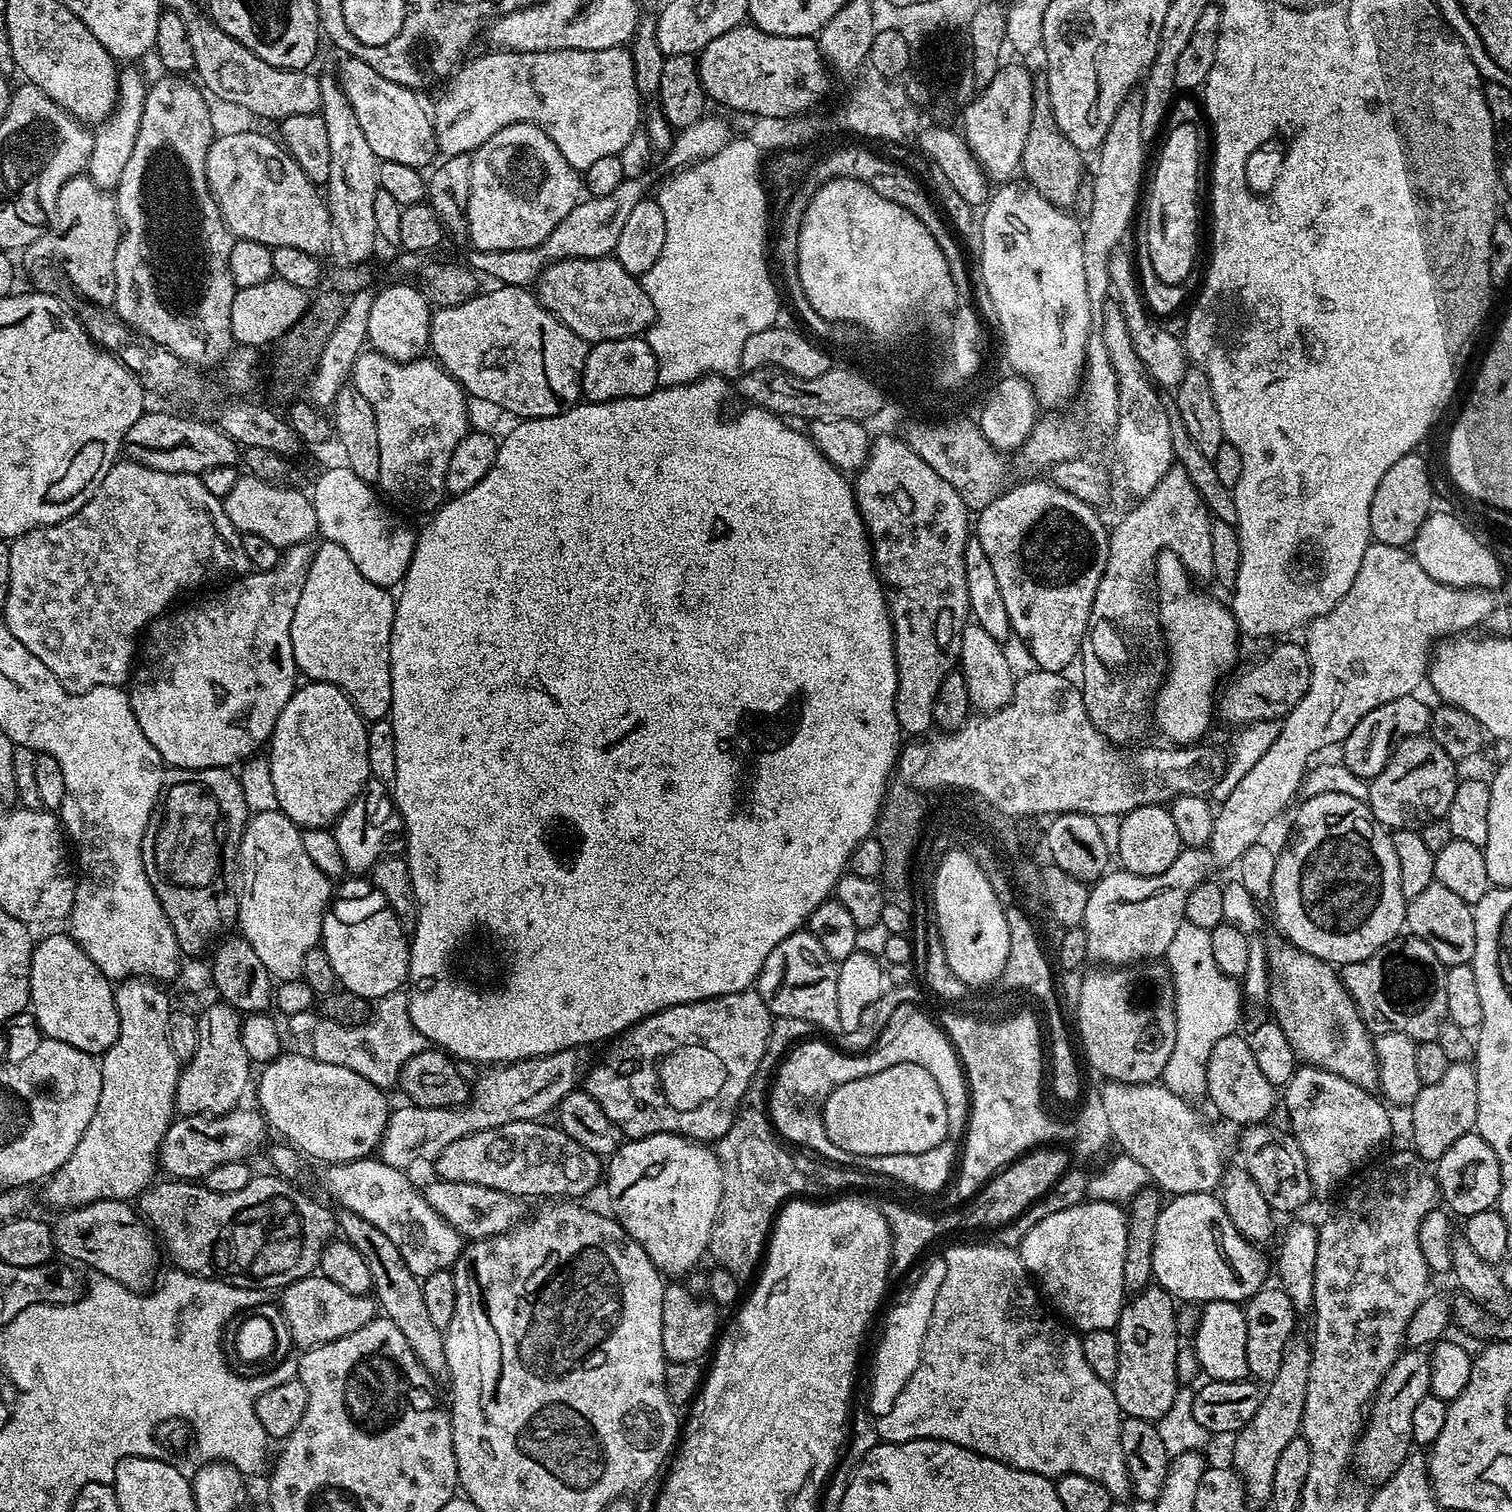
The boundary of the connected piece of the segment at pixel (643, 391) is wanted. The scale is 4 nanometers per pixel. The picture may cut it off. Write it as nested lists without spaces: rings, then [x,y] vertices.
[[[627,336],[617,340],[598,340],[589,347],[581,370],[580,390],[585,401],[601,404],[607,400],[649,396],[657,387],[658,362],[647,339]]]

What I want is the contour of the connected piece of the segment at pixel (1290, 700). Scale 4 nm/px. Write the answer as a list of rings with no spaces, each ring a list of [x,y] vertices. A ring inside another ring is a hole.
[[[1280,642],[1265,660],[1260,660],[1249,672],[1244,672],[1218,700],[1218,716],[1228,724],[1247,726],[1259,720],[1280,720],[1302,699],[1312,677],[1312,667],[1303,643]]]

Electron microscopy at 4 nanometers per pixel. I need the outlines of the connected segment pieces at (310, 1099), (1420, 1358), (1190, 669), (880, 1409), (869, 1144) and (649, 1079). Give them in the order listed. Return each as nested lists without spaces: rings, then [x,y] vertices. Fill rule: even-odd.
[[[282,1054],[277,1060],[263,1065],[259,1072],[260,1085],[256,1088],[256,1096],[260,1099],[259,1111],[265,1121],[271,1127],[273,1124],[284,1135],[281,1137],[299,1149],[305,1157],[314,1156],[318,1160],[324,1160],[323,1162],[340,1164],[343,1160],[371,1157],[379,1149],[384,1127],[388,1125],[390,1107],[388,1108],[388,1100],[384,1097],[387,1096],[385,1089],[362,1078],[362,1074],[354,1074],[354,1070],[346,1070],[346,1066],[318,1062],[311,1054]]]
[[[1408,1348],[1401,1351],[1384,1375],[1384,1381],[1376,1389],[1354,1453],[1355,1471],[1365,1481],[1373,1480],[1373,1485],[1376,1486],[1383,1484],[1395,1474],[1413,1451],[1414,1426],[1410,1423],[1410,1418],[1414,1418],[1414,1409],[1417,1408],[1418,1402],[1422,1402],[1422,1398],[1430,1394],[1431,1365],[1429,1353],[1424,1348]]]
[[[1164,550],[1156,557],[1154,563],[1154,574],[1156,572],[1156,596],[1160,599],[1160,610],[1158,609],[1158,627],[1162,633],[1162,644],[1166,649],[1166,658],[1168,654],[1168,677],[1163,677],[1162,687],[1155,693],[1154,696],[1154,724],[1160,727],[1160,732],[1165,736],[1165,741],[1171,742],[1176,746],[1192,746],[1197,743],[1196,740],[1208,727],[1212,724],[1212,716],[1214,720],[1214,697],[1217,695],[1216,683],[1231,670],[1236,664],[1236,636],[1238,637],[1238,629],[1236,627],[1236,620],[1232,617],[1231,611],[1227,607],[1224,608],[1212,596],[1207,596],[1204,592],[1199,592],[1198,589],[1192,588],[1193,581],[1187,569],[1184,568],[1183,562],[1179,560],[1174,553]]]
[[[943,1255],[932,1257],[918,1280],[899,1298],[886,1318],[884,1332],[872,1362],[870,1392],[866,1400],[867,1409],[876,1418],[885,1416],[893,1409],[898,1394],[917,1369],[922,1346],[925,1344],[926,1330],[929,1329],[930,1316],[934,1310],[934,1301],[943,1279],[946,1278],[947,1265]]]
[[[892,1064],[886,1070],[878,1070],[878,1074],[863,1076],[854,1082],[838,1086],[828,1093],[822,1115],[826,1134],[834,1146],[842,1146],[842,1150],[863,1156],[922,1154],[926,1150],[934,1150],[934,1146],[950,1136],[942,1090],[938,1090],[938,1082],[930,1078],[930,1070],[922,1070],[922,1066],[917,1064]]]
[[[755,990],[731,992],[714,1000],[695,1000],[689,1004],[673,1004],[672,1007],[664,1008],[652,1016],[645,1016],[639,1024],[623,1033],[628,1038],[628,1044],[624,1044],[624,1056],[632,1056],[632,1060],[624,1060],[624,1064],[608,1064],[608,1068],[602,1068],[597,1063],[586,1076],[592,1082],[592,1089],[588,1093],[599,1102],[602,1110],[606,1110],[606,1118],[616,1123],[628,1140],[641,1140],[644,1136],[653,1136],[659,1132],[675,1132],[678,1136],[687,1136],[693,1142],[721,1140],[730,1130],[731,1124],[738,1118],[736,1107],[739,1106],[740,1099],[747,1094],[748,1087],[752,1084],[752,1075],[760,1072],[762,1054],[768,1045],[768,1035],[772,1033],[773,1019],[766,1002],[762,1002],[759,992]]]

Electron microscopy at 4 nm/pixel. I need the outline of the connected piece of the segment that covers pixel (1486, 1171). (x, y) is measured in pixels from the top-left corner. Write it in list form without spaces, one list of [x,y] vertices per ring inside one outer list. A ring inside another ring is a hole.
[[[1478,1134],[1458,1138],[1450,1150],[1438,1161],[1438,1192],[1443,1203],[1460,1218],[1496,1208],[1500,1199],[1500,1167],[1494,1150]]]

